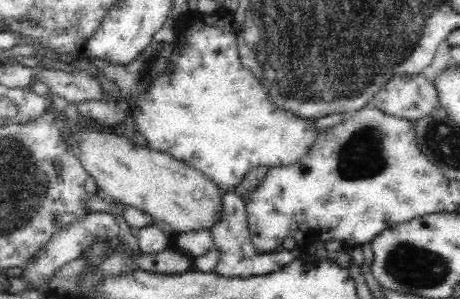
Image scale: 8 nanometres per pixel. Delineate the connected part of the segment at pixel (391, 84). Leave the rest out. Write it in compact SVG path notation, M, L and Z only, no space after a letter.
M401 74L389 78L373 96L371 106L405 120L419 120L440 107L434 82L421 74Z

